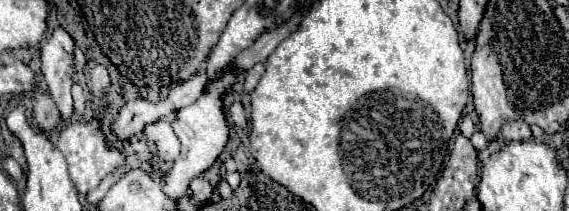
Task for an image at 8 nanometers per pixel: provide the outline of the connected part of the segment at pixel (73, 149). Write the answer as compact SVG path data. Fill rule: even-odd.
M94 119L90 123L68 121L66 125L62 125L62 131L58 133L56 143L58 143L58 149L62 151L62 155L66 157L70 179L74 181L74 185L80 193L88 193L88 191L96 189L98 183L104 179L104 175L110 173L112 169L120 167L120 163L124 161L124 157L128 153L140 153L146 161L152 159L152 153L148 151L146 141L128 141L128 143L124 143L122 149L108 149L106 143L104 143L104 135L100 131L100 121L98 119Z

